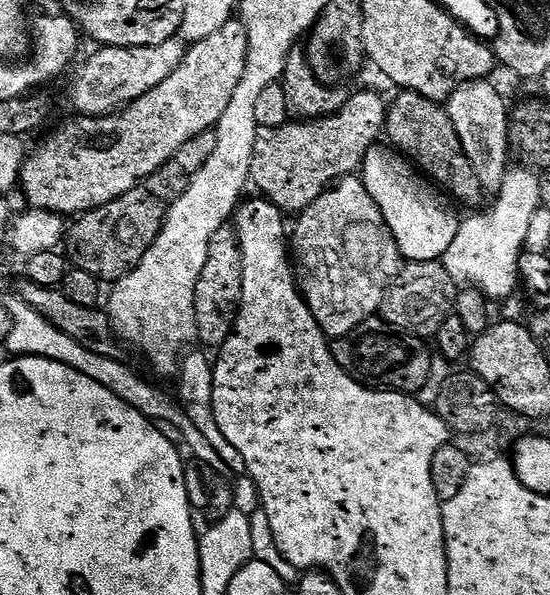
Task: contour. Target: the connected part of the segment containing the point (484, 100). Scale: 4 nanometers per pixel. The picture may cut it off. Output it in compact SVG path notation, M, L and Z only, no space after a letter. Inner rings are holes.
M475 79L472 83L463 83L445 101L449 121L453 121L453 129L457 129L457 137L461 137L463 152L467 163L473 165L473 173L481 181L484 192L497 193L502 189L503 182L509 170L507 158L512 158L513 148L511 146L511 117L509 114L509 103L503 100L503 95L487 79Z

